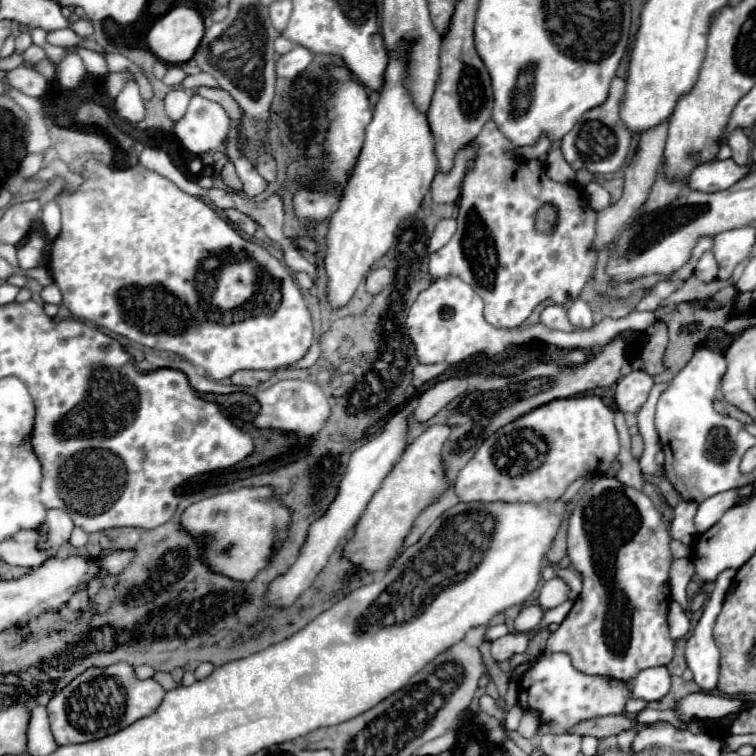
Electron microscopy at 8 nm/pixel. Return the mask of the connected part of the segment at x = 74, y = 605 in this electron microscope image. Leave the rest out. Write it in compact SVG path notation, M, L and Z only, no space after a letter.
M85 584L79 592L76 592L72 598L70 599L68 606L75 611L77 614L79 614L78 609L79 607L82 607L89 601L88 598L88 586Z

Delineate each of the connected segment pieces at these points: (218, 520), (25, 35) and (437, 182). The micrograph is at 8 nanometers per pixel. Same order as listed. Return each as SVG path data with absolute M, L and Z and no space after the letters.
M261 486L261 488L241 488L241 490L217 494L217 496L201 500L197 504L191 504L181 514L181 524L193 536L203 536L205 538L203 556L205 556L205 562L213 568L213 572L221 572L221 574L225 574L233 580L243 580L245 582L245 580L251 580L267 564L267 558L273 552L273 546L277 546L285 540L287 518L289 518L289 510L279 506L277 500L273 500L271 488Z
M25 28L25 30L21 30L19 34L17 34L17 40L15 40L17 44L15 44L15 50L17 52L25 52L29 46L31 46L31 28Z
M469 144L455 156L455 166L449 174L437 172L433 184L431 184L431 196L437 204L455 204L461 194L461 182L467 172L469 160L475 158L475 146Z

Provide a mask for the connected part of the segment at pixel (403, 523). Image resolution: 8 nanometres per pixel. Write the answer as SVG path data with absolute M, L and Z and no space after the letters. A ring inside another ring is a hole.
M437 424L429 426L419 438L413 440L411 446L407 446L401 460L383 480L383 486L375 492L375 496L367 504L367 510L359 518L355 536L345 550L349 560L361 564L361 568L371 572L387 570L391 566L393 558L401 548L403 538L409 534L409 528L413 526L415 516L447 488L447 480L441 468L441 448L447 438L449 426Z

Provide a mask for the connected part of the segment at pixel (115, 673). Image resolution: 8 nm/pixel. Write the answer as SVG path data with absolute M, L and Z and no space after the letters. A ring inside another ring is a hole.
M113 664L109 668L89 668L47 704L51 732L59 746L75 742L91 742L115 734L139 718L151 714L161 704L165 690L155 680L139 680L131 674L129 664Z

